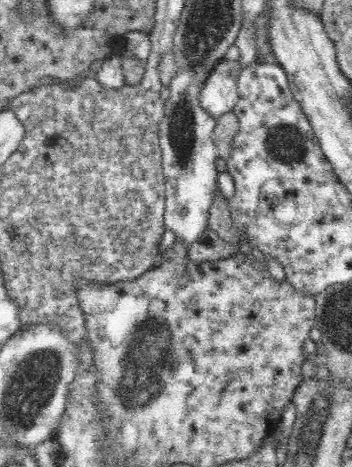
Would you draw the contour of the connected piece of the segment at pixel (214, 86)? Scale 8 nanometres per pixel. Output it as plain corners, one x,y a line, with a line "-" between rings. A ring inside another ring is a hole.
222,58
209,73
200,95
200,106
212,118
219,118
234,110
239,97
237,81
242,68
239,60

